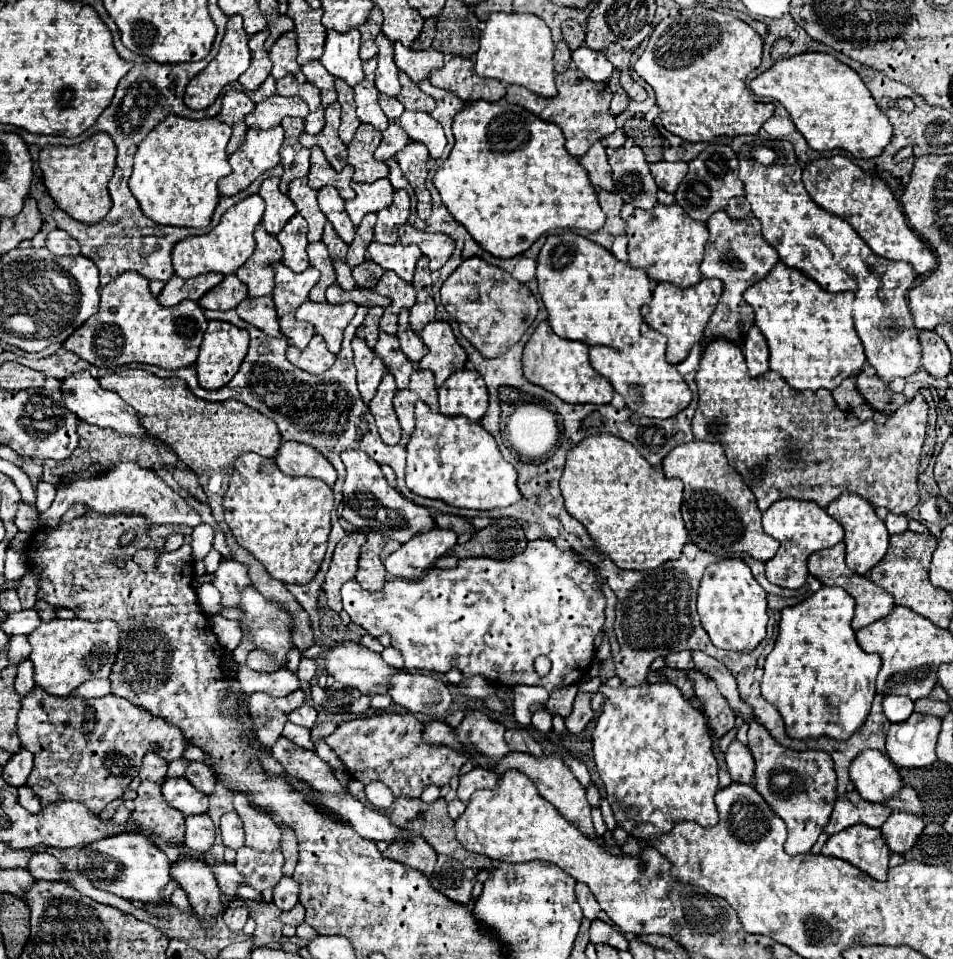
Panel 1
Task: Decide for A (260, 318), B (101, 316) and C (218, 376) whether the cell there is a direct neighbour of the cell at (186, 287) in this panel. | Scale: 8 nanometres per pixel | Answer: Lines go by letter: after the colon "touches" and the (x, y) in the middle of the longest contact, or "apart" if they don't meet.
A: apart
B: touches (175, 304)
C: apart

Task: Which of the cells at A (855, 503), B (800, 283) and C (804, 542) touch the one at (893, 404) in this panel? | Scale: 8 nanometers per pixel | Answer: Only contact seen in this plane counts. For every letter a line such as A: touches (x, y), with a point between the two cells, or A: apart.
A: apart
B: touches (861, 369)
C: apart

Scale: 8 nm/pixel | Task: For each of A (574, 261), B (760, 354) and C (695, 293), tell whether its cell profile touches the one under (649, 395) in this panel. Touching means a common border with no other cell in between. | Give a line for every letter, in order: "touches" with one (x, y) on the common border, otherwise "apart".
A: touches (623, 348)
B: apart
C: touches (666, 341)

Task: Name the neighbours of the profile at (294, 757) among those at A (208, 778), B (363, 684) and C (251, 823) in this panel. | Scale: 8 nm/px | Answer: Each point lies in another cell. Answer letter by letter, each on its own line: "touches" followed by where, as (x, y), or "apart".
A: apart
B: apart
C: apart

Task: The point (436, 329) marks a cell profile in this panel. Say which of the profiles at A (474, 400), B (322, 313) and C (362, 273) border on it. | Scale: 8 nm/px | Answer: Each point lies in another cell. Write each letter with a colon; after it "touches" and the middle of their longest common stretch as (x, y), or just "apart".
A: touches (449, 376)
B: apart
C: apart

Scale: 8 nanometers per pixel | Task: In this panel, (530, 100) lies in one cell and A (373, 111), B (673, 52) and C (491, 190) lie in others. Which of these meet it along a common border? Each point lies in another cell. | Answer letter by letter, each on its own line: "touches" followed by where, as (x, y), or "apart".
A: apart
B: apart
C: touches (545, 121)

